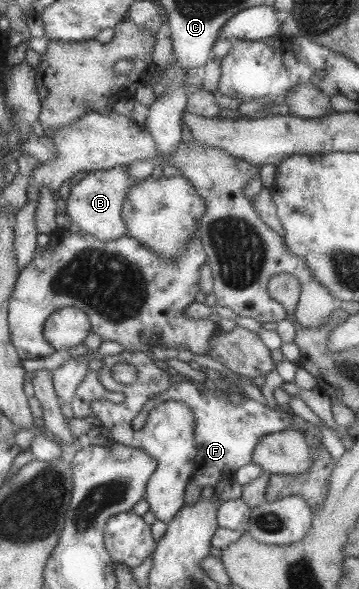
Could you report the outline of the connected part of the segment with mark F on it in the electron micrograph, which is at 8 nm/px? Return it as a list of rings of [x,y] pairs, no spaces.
[[[180,381],[170,383],[161,394],[149,398],[143,404],[141,410],[137,412],[137,416],[130,420],[133,430],[139,430],[144,425],[148,412],[157,404],[173,400],[189,406],[189,410],[193,412],[193,418],[195,418],[195,429],[193,429],[193,436],[195,436],[193,462],[195,462],[195,467],[193,467],[190,480],[193,480],[201,489],[204,486],[215,487],[219,480],[225,480],[228,477],[233,479],[235,471],[251,461],[251,452],[255,448],[257,440],[265,434],[286,430],[289,428],[291,419],[291,410],[287,407],[269,408],[246,396],[241,400],[241,405],[239,403],[233,405],[227,397],[223,384],[218,392],[211,393],[206,388],[199,392],[191,382]]]

